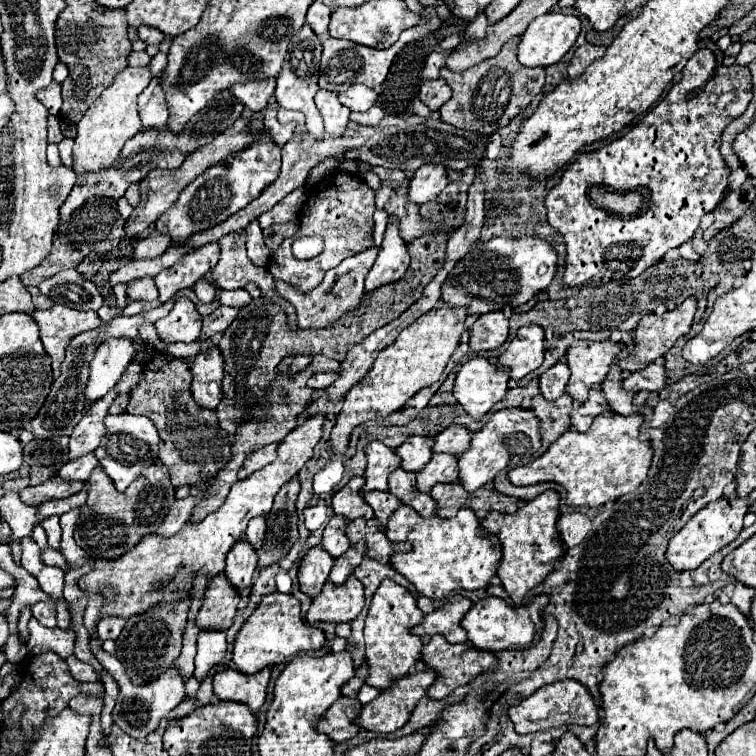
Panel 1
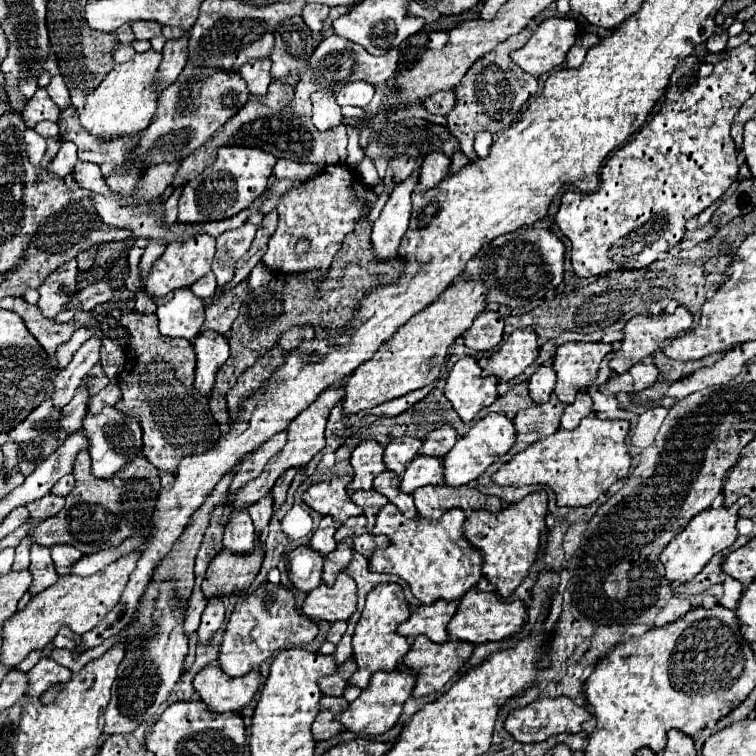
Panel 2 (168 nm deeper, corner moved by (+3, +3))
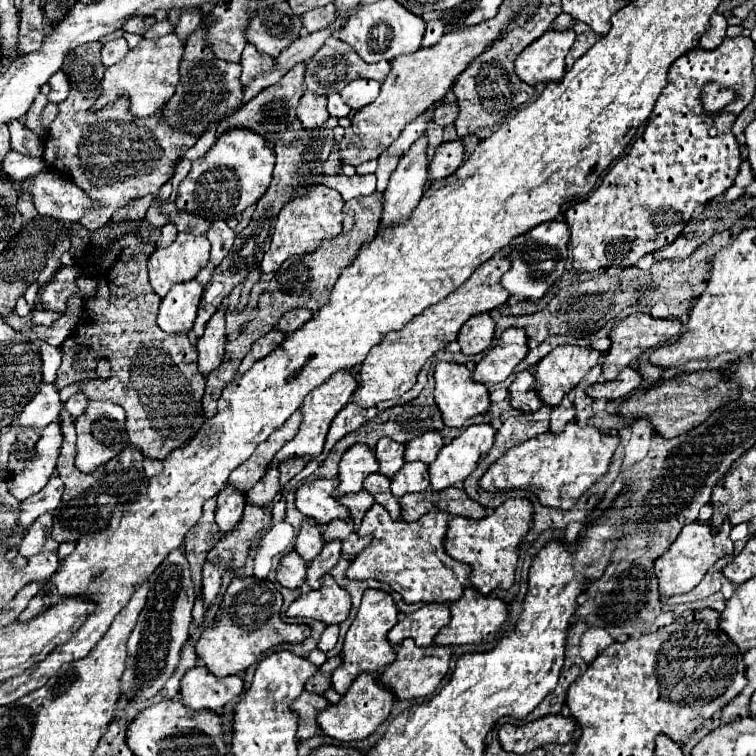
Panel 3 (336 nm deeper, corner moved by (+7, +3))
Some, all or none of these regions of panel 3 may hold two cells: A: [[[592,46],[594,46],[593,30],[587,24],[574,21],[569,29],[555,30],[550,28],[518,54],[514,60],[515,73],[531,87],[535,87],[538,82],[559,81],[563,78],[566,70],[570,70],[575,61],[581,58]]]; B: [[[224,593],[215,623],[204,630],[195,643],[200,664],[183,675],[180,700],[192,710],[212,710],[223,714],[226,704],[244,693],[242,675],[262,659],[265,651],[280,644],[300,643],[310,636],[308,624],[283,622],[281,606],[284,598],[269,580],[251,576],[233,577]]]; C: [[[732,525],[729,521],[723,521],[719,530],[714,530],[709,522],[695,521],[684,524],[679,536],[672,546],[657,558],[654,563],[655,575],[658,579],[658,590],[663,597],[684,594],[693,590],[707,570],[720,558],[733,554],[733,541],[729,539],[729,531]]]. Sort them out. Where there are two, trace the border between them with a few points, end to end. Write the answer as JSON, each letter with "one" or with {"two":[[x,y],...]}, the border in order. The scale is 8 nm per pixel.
{"A":{"two":[[572,27],[575,32],[575,38],[564,57],[566,69]]},"B":{"two":[[200,663],[218,676],[241,675]]},"C":"one"}

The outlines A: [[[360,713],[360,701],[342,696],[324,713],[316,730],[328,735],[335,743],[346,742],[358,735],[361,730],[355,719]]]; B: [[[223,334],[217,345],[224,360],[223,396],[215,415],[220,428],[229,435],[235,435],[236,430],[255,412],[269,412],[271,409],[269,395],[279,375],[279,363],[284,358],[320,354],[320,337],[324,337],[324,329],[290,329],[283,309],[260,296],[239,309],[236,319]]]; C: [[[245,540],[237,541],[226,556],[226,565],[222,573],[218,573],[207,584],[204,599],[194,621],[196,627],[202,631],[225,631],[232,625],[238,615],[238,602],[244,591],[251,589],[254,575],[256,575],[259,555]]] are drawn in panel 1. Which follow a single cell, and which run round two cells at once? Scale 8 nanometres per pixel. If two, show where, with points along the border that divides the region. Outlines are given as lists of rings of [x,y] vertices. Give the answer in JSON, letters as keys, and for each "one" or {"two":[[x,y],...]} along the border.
{"A":"one","B":"one","C":{"two":[[224,572],[224,578],[228,585],[239,596]]}}

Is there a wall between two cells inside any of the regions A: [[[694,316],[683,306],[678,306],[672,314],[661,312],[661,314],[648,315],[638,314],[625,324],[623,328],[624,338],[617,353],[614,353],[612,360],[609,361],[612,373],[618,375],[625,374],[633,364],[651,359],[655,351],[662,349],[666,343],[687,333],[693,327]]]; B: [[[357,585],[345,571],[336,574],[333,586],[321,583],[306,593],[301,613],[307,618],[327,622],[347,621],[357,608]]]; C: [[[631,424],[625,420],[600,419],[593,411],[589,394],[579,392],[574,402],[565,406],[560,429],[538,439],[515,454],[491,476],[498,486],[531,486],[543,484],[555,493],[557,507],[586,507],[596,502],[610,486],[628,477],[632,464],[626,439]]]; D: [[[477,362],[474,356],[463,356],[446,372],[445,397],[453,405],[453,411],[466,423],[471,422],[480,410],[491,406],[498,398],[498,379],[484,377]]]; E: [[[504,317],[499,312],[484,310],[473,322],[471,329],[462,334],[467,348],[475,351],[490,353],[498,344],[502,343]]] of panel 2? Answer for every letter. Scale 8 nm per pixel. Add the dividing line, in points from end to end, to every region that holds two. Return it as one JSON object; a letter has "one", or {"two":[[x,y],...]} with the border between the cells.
{"A":"one","B":"one","C":{"two":[[594,414],[585,416],[572,429],[560,429]]},"D":"one","E":"one"}

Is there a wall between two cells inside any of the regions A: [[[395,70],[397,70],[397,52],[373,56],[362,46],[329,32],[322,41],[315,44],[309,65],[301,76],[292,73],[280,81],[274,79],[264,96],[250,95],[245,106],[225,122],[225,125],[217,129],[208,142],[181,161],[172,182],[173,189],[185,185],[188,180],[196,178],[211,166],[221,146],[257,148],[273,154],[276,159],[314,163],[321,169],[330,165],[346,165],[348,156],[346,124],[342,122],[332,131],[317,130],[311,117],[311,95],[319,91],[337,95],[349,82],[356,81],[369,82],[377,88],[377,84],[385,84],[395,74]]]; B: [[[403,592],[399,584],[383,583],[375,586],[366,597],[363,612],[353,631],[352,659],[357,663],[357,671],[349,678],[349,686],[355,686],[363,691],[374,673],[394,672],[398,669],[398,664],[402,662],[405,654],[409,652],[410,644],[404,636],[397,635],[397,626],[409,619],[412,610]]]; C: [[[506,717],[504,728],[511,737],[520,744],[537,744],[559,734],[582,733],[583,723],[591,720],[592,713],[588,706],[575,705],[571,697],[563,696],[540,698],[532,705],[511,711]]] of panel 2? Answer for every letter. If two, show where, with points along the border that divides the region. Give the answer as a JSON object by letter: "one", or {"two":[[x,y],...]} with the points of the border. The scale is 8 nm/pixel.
{"A":{"two":[[301,76],[294,86],[291,111],[295,114],[310,115]]},"B":"one","C":"one"}

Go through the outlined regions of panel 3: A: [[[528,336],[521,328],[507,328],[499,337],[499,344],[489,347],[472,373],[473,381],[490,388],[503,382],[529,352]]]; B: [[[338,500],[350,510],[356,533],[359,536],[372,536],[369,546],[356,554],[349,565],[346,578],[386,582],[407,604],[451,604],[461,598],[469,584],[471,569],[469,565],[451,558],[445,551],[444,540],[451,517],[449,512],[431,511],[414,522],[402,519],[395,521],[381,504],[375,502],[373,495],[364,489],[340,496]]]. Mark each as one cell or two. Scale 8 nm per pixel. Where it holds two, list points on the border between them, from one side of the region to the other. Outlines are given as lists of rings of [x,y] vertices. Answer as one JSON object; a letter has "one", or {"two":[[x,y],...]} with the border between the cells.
{"A":"one","B":{"two":[[376,503],[364,514],[357,530]]}}

